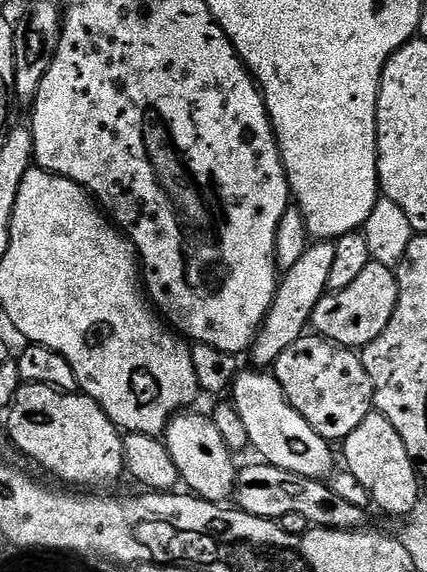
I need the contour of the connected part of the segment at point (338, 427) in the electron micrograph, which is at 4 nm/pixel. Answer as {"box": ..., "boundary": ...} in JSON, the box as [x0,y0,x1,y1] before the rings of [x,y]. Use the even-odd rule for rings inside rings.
{"box":[272,334,374,442],"boundary":[[[307,334],[292,342],[292,346],[288,346],[288,350],[284,350],[280,358],[276,358],[272,365],[272,375],[280,382],[290,405],[306,419],[308,426],[312,426],[316,434],[331,442],[345,440],[374,408],[372,378],[368,378],[368,370],[364,370],[361,355],[353,348],[342,348],[339,344],[324,340],[317,334]]]}

